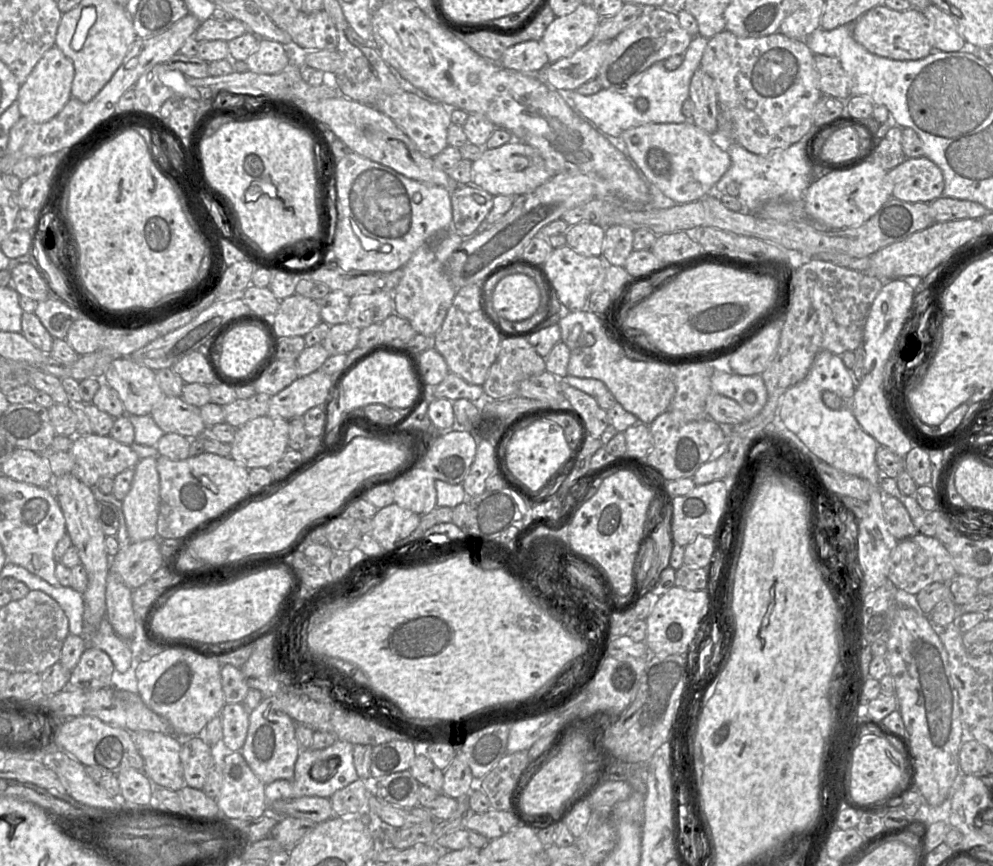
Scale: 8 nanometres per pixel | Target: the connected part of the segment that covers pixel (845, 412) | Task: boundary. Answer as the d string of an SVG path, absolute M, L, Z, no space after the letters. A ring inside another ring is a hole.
M821 350L816 354L805 378L788 388L779 397L779 416L784 426L793 432L818 458L838 470L869 481L871 485L879 485L881 476L883 476L876 463L876 452L879 444L862 429L853 414L855 390L856 381L851 374L851 370L844 365L841 356L828 350ZM824 391L837 394L843 400L843 407L840 409L827 407L822 400Z

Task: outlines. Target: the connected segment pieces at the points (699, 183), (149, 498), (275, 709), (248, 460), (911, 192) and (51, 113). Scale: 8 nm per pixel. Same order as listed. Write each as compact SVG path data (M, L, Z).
M691 120L683 123L646 124L625 130L620 136L632 160L640 168L646 179L676 204L697 201L713 192L716 183L731 166L731 158L712 140L711 134L696 126Z
M157 456L142 458L134 467L131 488L122 500L131 543L158 538L159 504L160 481Z
M263 699L250 713L246 740L240 752L265 785L275 780L293 777L295 763L300 753L295 727L295 721L270 699Z
M267 415L237 427L230 457L248 469L268 468L288 449L289 421Z
M927 157L906 158L888 171L892 197L909 203L931 203L943 196L944 176Z
M58 47L47 50L20 86L17 102L21 116L36 123L53 119L72 97L74 74L73 62Z

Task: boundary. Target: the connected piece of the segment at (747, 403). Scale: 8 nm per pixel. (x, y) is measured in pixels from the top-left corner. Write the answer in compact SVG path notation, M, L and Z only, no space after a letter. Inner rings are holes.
M726 362L714 364L712 392L735 400L745 411L745 419L756 416L767 400L767 390L761 374L739 375L727 368Z

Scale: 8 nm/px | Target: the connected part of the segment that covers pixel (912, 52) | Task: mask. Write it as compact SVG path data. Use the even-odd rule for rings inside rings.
M879 4L853 23L852 34L870 53L892 60L919 60L933 51L930 26L922 11L916 8L896 11Z

